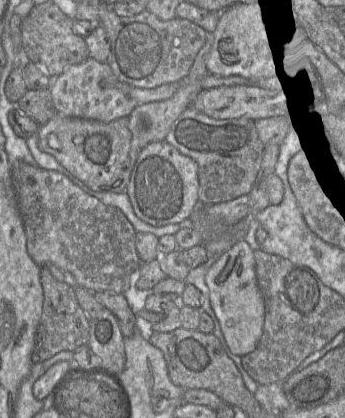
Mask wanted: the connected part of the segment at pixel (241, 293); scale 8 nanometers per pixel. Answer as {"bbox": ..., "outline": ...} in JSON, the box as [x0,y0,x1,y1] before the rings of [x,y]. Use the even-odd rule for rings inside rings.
{"bbox":[205,240,264,357],"outline":[[[245,240],[237,241],[207,271],[205,282],[210,291],[210,304],[219,320],[227,345],[235,355],[243,357],[255,350],[263,333],[264,300],[259,290],[255,270],[254,251]]]}

